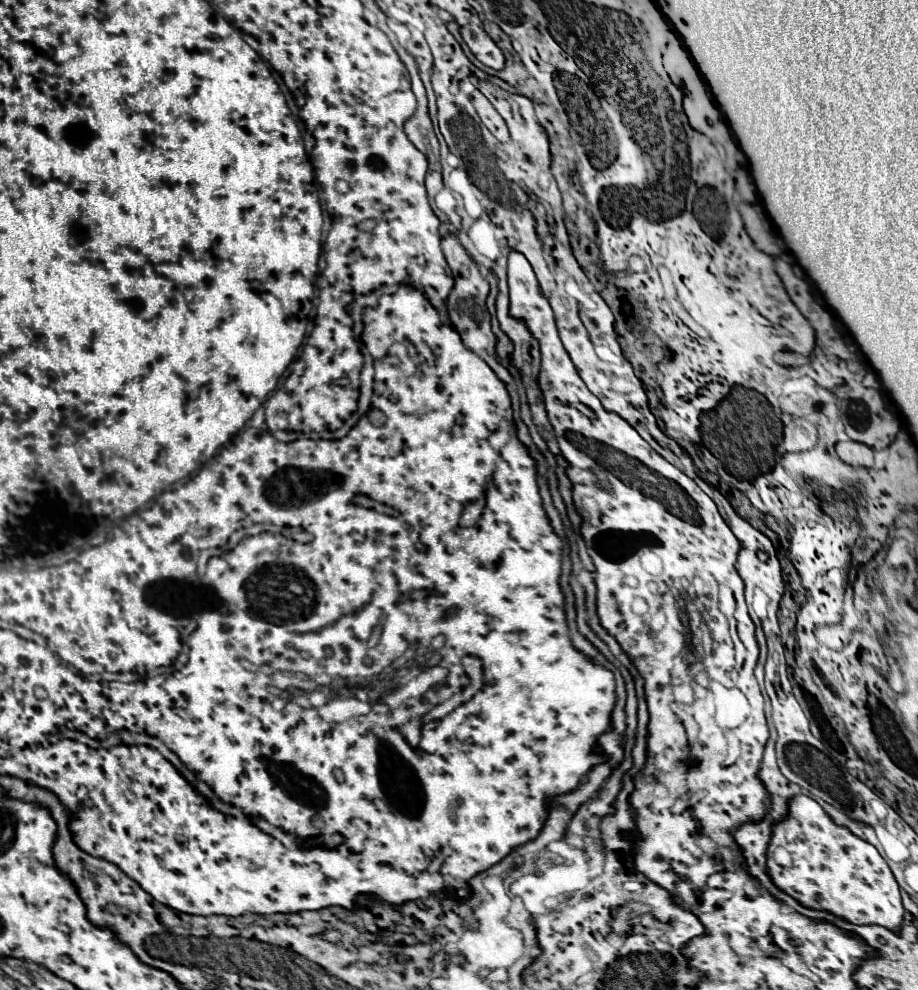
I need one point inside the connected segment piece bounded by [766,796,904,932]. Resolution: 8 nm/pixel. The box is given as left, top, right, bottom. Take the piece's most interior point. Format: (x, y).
(823, 866)

